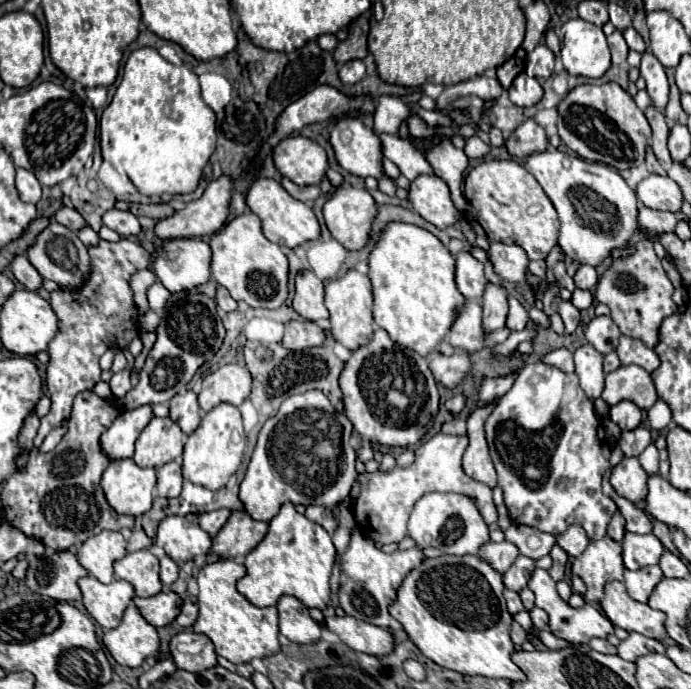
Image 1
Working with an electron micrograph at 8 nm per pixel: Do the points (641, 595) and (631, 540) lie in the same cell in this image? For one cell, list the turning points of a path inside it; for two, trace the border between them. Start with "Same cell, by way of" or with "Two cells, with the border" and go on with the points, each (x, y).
Two cells, with the border (625, 570), (637, 571), (642, 567), (658, 564)

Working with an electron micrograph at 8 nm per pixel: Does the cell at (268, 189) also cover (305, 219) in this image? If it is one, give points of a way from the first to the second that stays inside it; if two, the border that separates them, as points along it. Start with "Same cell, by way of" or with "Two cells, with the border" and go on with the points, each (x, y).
Same cell, by way of (275, 194)

